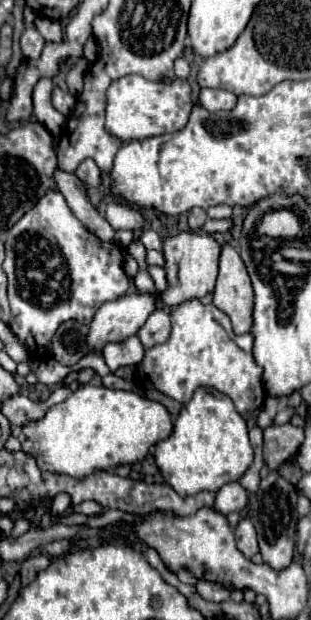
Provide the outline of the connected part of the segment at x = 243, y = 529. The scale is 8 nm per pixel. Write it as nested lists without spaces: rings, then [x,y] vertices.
[[[241,519],[239,525],[235,527],[235,537],[237,537],[237,547],[245,557],[253,557],[259,549],[257,549],[257,533],[255,527],[249,519]]]

